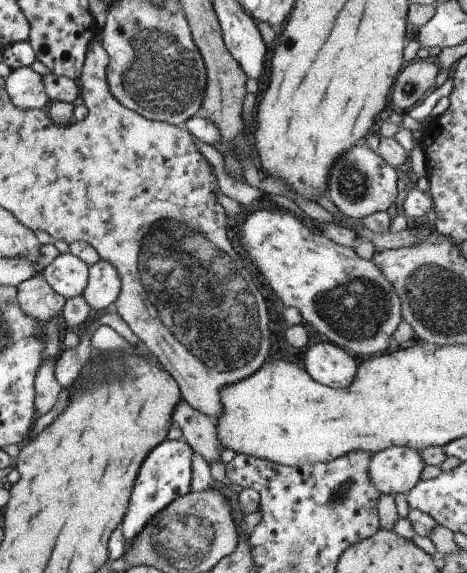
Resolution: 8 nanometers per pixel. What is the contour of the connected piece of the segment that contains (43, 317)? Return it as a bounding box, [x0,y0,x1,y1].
[16,273,67,342]

